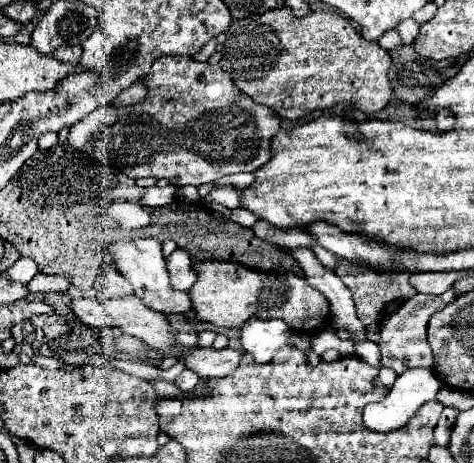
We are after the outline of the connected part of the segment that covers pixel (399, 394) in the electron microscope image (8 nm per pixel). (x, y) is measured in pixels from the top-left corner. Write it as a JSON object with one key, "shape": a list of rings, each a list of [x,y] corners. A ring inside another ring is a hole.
{"shape":[[[430,368],[428,370],[408,370],[396,378],[396,384],[390,388],[390,392],[384,400],[368,404],[364,408],[364,424],[374,432],[388,432],[388,430],[402,428],[416,414],[416,410],[422,404],[436,398],[440,386],[442,386],[442,382],[436,378],[436,374],[432,374]]]}

